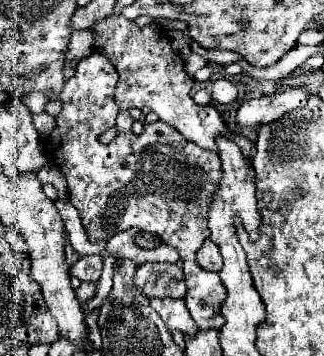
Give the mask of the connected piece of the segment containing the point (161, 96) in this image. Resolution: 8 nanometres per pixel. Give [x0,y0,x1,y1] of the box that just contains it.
[93,16,253,164]

